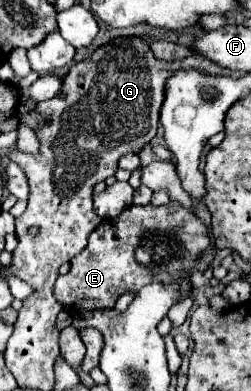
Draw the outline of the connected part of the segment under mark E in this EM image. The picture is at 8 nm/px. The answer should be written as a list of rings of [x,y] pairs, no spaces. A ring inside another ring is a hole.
[[[170,201],[168,205],[134,205],[122,211],[116,219],[102,221],[92,235],[88,237],[86,249],[70,261],[68,275],[60,275],[54,285],[54,295],[62,303],[62,309],[68,313],[80,311],[96,311],[96,309],[112,309],[116,299],[124,291],[140,291],[148,283],[176,283],[180,279],[180,271],[188,269],[192,275],[198,267],[198,257],[210,245],[210,237],[206,235],[206,225],[196,217],[196,213],[184,209],[180,203]]]

